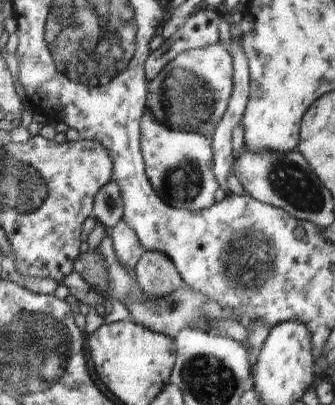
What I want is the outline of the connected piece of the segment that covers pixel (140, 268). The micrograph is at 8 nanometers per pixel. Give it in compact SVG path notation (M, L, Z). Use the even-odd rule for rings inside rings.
M145 250L139 257L133 275L148 297L163 298L182 287L182 278L172 260L163 253Z

